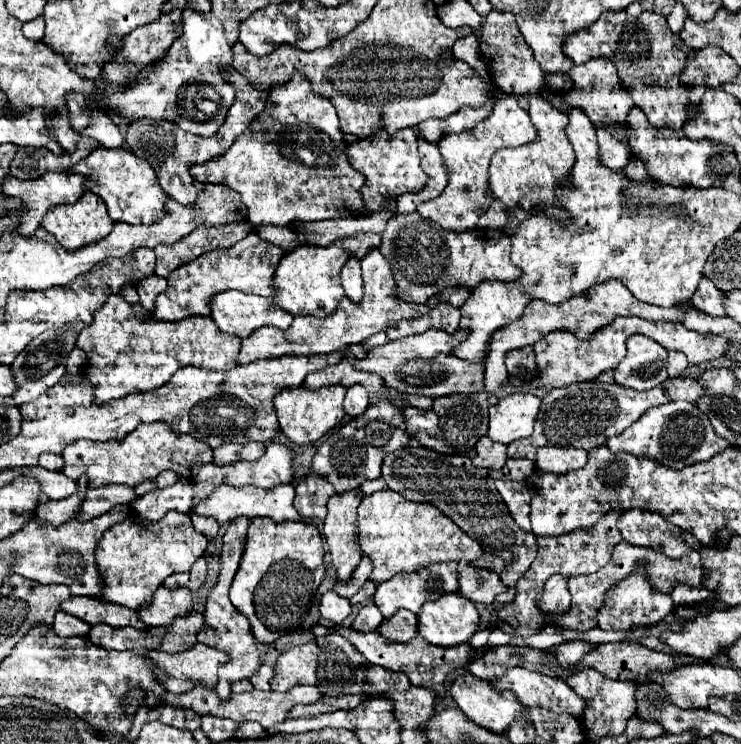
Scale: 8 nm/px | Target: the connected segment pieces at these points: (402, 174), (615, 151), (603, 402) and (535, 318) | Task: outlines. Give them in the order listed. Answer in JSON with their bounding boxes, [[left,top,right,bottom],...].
[[346,128,428,212],[598,130,632,170],[508,378,704,460],[486,280,694,394]]

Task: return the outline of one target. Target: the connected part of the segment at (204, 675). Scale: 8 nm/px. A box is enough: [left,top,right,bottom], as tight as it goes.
[148,644,228,694]

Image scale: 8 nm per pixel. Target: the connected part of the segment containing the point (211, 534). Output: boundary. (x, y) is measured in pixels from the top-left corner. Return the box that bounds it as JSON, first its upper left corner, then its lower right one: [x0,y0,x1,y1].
[190,508,220,540]

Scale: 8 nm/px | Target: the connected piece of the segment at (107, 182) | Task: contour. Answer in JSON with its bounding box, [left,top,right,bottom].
[70,148,168,224]

